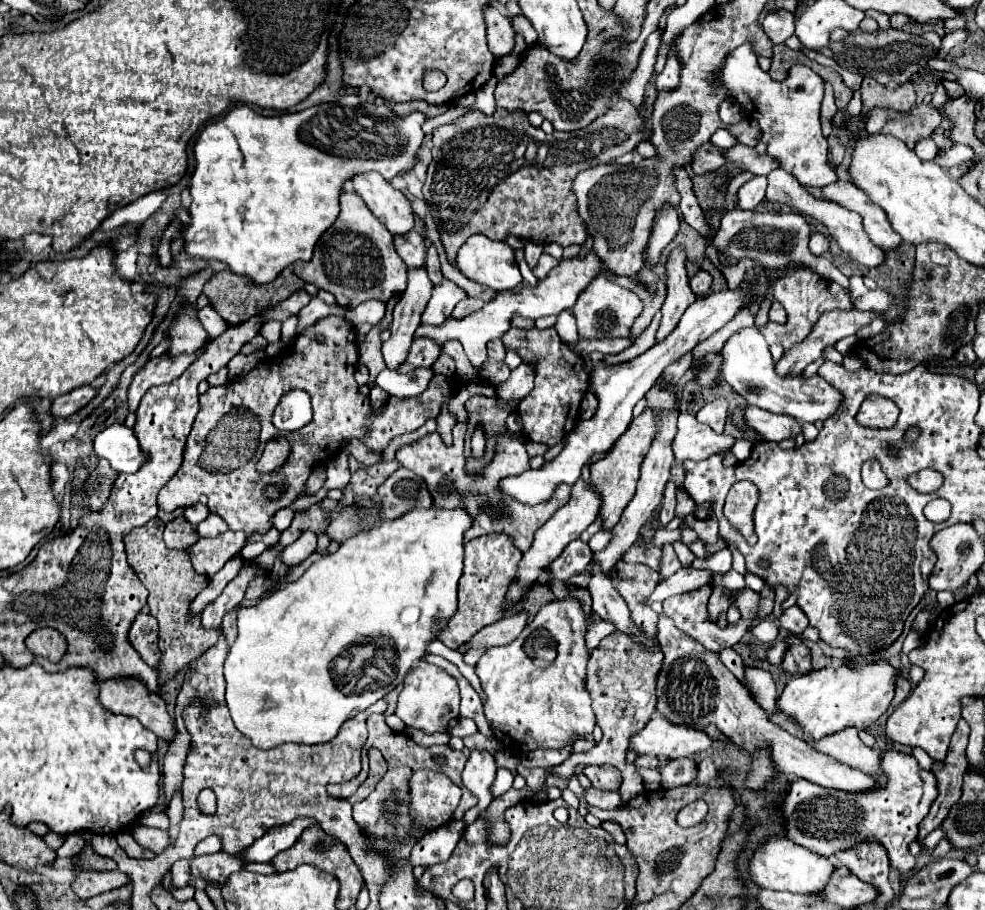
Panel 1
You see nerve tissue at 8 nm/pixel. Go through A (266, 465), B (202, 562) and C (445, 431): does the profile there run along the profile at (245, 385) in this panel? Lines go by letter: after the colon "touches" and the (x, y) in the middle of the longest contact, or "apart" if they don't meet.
A: touches (262, 452)
B: touches (239, 530)
C: touches (440, 408)

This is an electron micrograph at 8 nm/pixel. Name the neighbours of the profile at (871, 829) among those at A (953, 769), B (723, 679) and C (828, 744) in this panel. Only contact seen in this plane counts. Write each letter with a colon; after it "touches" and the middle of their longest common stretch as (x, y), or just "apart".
A: touches (930, 806)
B: touches (834, 788)
C: touches (883, 771)

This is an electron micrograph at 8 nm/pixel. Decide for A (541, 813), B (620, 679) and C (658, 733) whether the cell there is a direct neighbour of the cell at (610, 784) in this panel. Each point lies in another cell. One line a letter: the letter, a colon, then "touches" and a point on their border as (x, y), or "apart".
A: apart
B: touches (611, 766)
C: apart

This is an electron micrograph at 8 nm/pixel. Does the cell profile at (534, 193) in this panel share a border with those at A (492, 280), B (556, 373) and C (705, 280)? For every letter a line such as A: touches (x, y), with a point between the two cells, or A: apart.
A: touches (471, 236)
B: apart
C: apart

